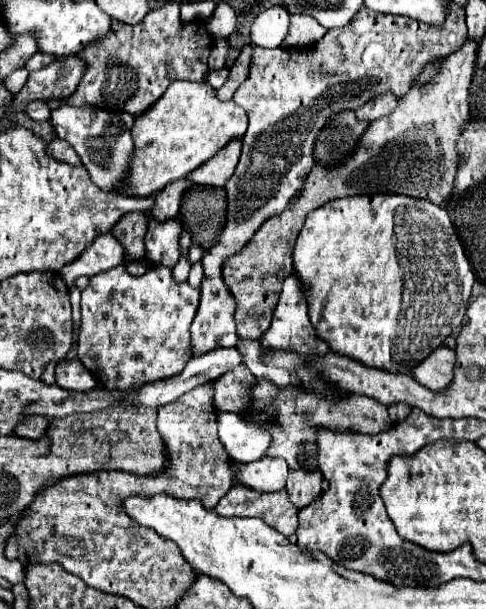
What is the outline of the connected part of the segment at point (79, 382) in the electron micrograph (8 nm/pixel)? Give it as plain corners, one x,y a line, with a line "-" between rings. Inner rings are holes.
62,359
56,365
56,385
70,391
90,391
96,387
96,379
78,359

